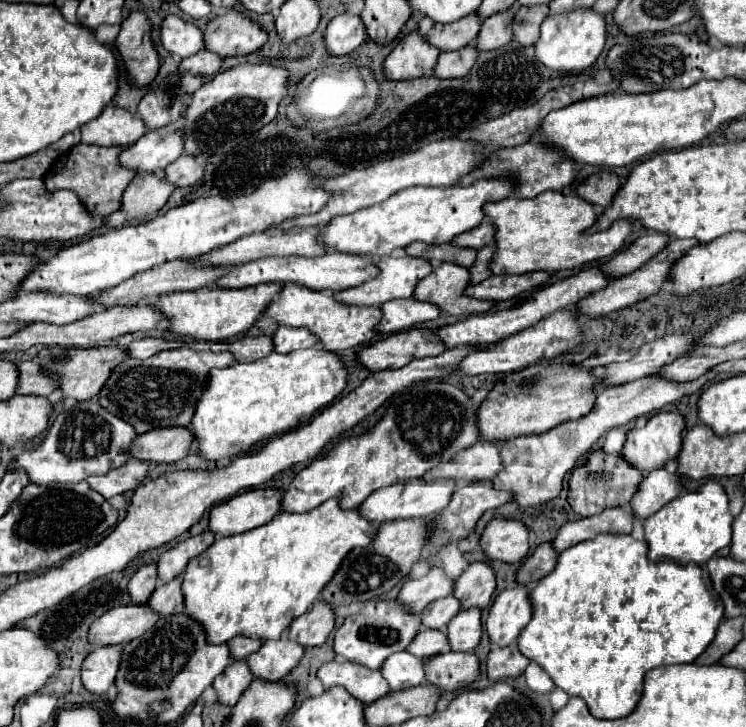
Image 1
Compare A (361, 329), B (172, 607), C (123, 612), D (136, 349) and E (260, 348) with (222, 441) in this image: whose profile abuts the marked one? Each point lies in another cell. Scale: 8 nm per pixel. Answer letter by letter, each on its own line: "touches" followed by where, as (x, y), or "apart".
A: touches (326, 349)
B: apart
C: apart
D: apart
E: touches (255, 360)

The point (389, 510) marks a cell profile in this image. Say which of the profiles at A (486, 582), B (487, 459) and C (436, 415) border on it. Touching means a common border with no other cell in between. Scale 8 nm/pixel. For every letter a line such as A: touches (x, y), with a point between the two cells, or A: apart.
A: apart
B: touches (441, 478)
C: touches (387, 486)

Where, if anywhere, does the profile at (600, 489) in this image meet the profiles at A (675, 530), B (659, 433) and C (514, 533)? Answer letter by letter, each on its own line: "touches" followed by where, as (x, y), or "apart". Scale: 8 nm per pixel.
A: apart
B: touches (632, 464)
C: apart

